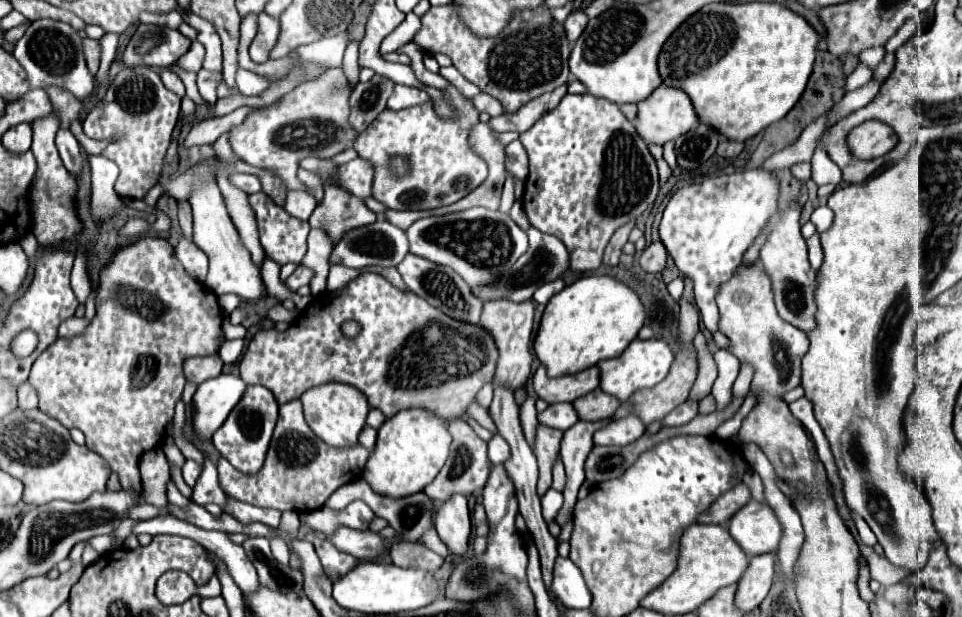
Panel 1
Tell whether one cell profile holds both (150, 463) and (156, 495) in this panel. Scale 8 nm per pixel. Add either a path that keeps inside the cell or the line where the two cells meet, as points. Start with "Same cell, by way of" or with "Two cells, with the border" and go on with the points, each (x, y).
Same cell, by way of (162, 475)

